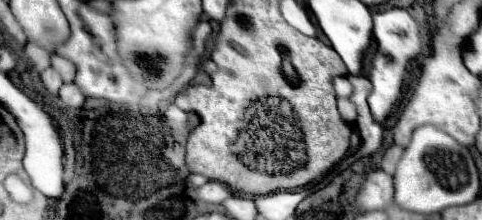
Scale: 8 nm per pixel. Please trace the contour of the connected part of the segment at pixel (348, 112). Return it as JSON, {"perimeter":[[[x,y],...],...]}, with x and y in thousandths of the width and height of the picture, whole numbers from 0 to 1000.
{"perimeter":[[[705,441],[701,450],[701,505],[705,505],[714,550],[722,550],[722,559],[739,550],[739,477],[722,441]]]}

